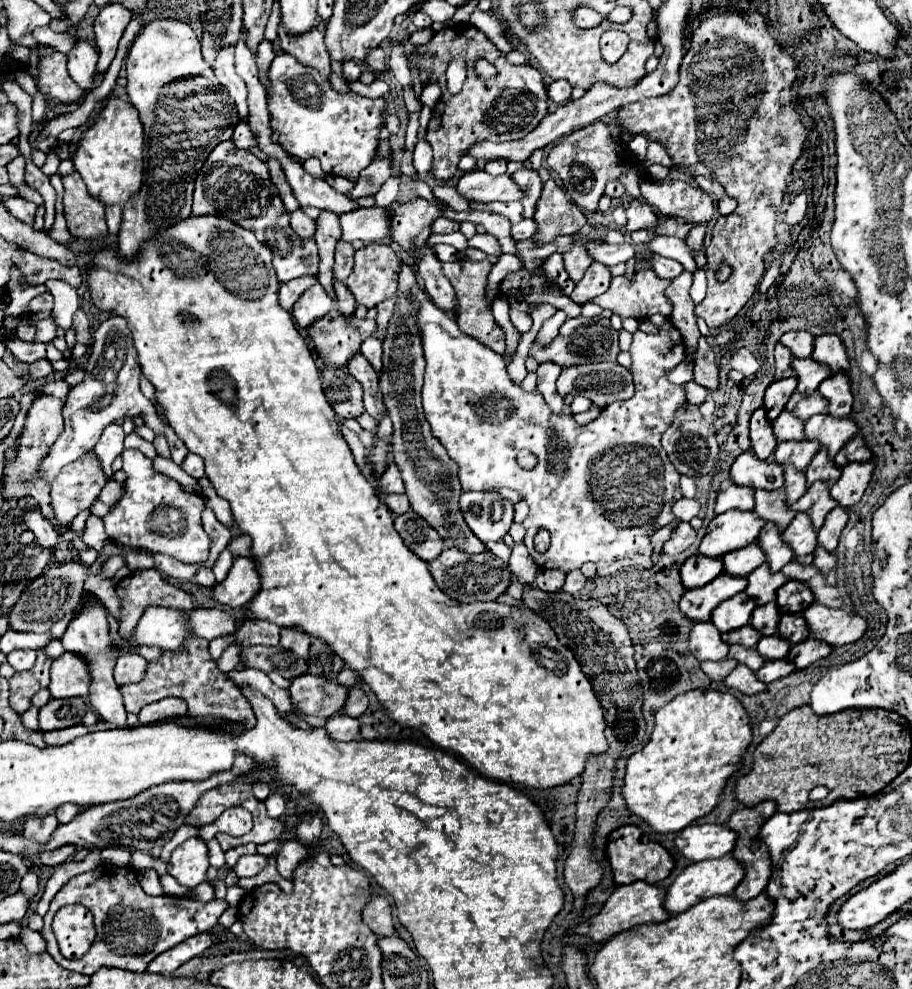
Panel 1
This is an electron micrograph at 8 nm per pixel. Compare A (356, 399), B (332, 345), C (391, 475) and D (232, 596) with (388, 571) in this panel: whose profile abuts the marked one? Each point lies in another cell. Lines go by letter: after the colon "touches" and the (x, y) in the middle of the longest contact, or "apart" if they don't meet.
A: touches (326, 396)
B: touches (310, 346)
C: touches (377, 493)
D: touches (259, 579)

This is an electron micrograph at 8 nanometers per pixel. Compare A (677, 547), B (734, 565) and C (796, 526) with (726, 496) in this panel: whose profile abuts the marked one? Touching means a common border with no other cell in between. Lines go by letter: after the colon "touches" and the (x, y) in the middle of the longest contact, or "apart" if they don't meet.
A: apart
B: apart
C: apart

